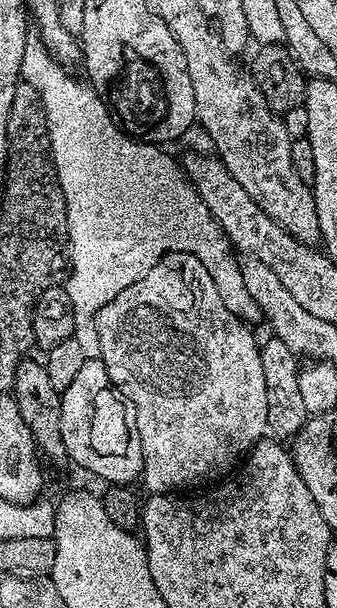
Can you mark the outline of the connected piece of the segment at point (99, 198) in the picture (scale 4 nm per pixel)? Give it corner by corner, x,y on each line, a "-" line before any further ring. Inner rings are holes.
30,30
26,34
24,46
24,62
20,73
21,79
27,80
42,95
44,110
48,118
50,131
50,149
54,155
54,169
64,194
66,213
68,214
68,234
70,246
68,249
68,275
64,287
68,294
68,302
72,302
74,315
73,340
80,342
80,350
88,360
100,360
100,338
94,335
94,317
120,290
128,290
132,282
140,282
152,266
161,260
168,252
187,252
196,258
208,270
212,282
216,285
224,306
232,310
240,319
247,322
262,320
260,306
256,306
256,298
244,286
244,274
239,257
222,228
214,220
208,206
201,200
194,184
187,174
169,156
169,151
163,150
153,142
141,144
138,140
129,140
117,128
115,117
110,115
105,99
89,83
69,76
67,65
55,60
46,51
41,35

